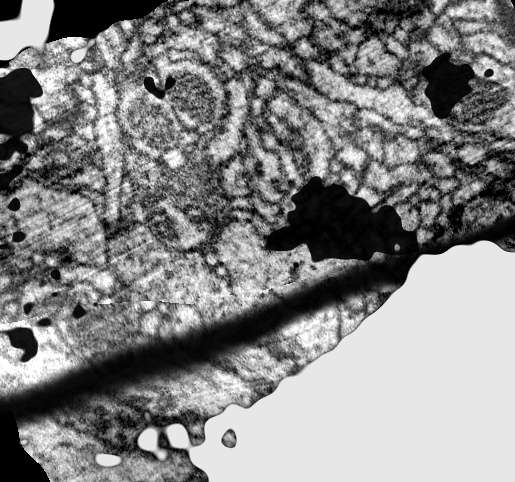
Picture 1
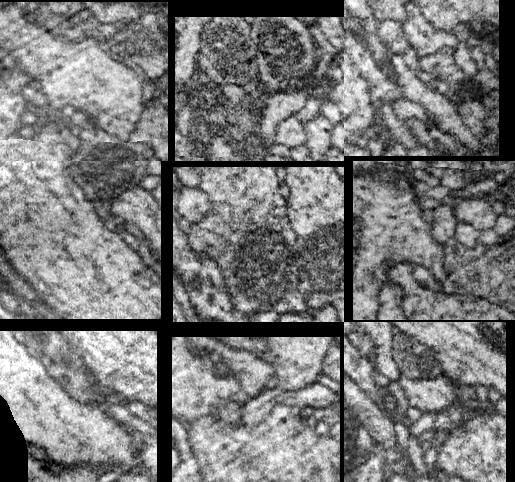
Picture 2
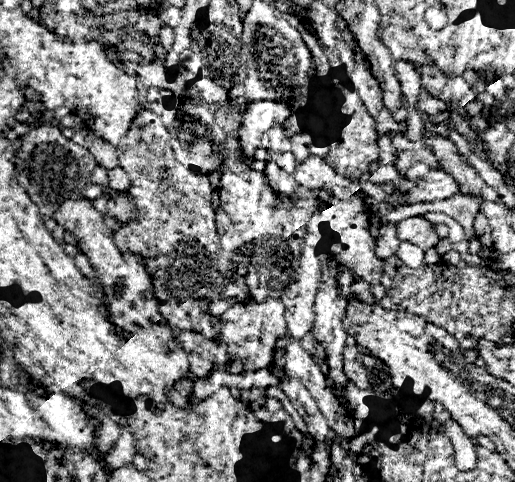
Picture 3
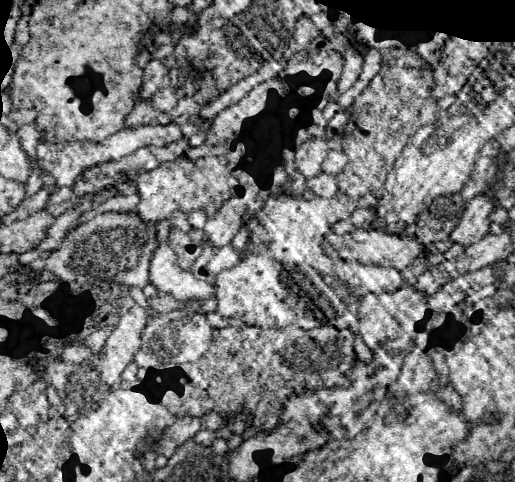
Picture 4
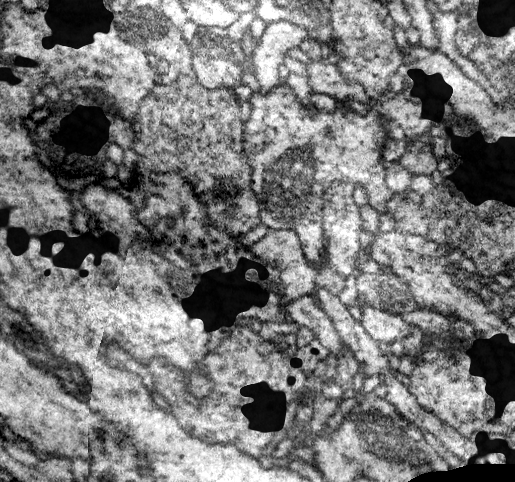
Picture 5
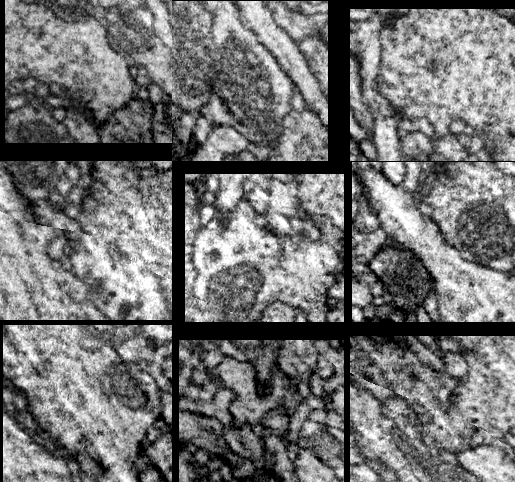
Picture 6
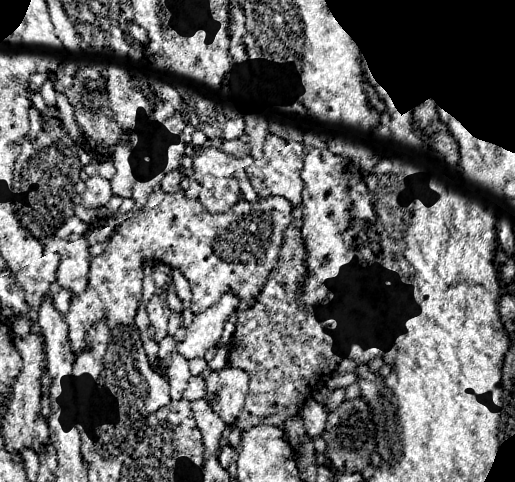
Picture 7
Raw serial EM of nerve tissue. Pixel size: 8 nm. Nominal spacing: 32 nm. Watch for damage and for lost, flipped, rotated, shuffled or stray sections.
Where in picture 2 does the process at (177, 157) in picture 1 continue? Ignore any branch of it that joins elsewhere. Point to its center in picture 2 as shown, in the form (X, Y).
(236, 95)

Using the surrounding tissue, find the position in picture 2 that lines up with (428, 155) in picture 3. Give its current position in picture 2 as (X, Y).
(402, 134)

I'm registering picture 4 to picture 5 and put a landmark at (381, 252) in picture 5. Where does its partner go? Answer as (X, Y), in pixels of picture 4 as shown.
(396, 214)

